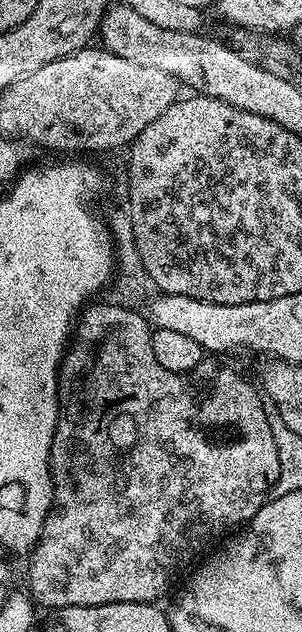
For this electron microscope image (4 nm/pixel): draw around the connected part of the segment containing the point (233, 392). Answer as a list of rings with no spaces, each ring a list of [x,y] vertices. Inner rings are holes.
[[[89,305],[75,323],[74,337],[65,353],[64,362],[60,365],[60,419],[48,461],[52,466],[52,507],[46,516],[40,538],[30,551],[32,559],[28,562],[27,589],[41,607],[97,606],[123,602],[159,603],[159,598],[175,584],[176,577],[215,538],[223,539],[229,532],[251,521],[269,500],[280,475],[278,444],[272,431],[274,422],[273,419],[268,419],[269,407],[257,387],[256,391],[234,367],[223,366],[220,363],[223,361],[220,360],[202,361],[187,374],[175,374],[162,368],[162,364],[158,364],[154,357],[153,327],[143,313],[135,314],[124,306],[96,305]]]

